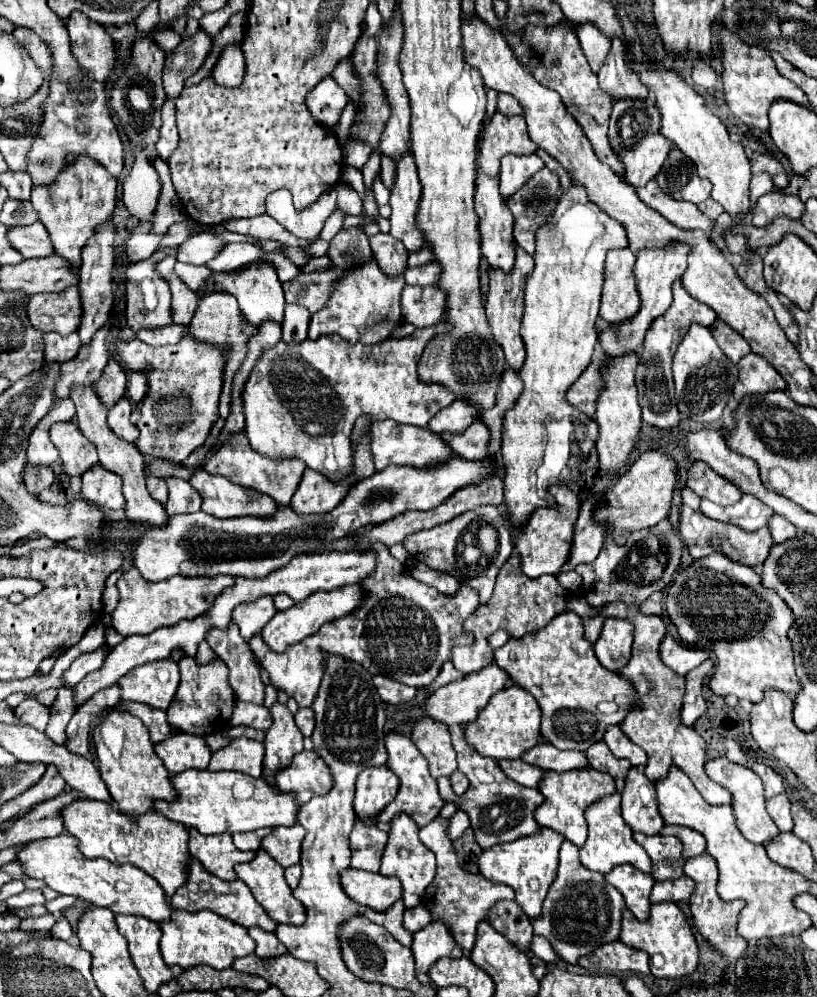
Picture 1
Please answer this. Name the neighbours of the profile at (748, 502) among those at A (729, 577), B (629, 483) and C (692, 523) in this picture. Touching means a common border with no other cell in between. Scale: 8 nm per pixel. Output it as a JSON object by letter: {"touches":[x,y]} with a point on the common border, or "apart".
{"A":"apart","B":"apart","C":{"touches":[730,523]}}

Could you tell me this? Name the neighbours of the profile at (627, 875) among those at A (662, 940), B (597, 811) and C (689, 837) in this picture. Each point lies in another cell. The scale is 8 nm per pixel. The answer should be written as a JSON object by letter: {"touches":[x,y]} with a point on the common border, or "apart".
{"A":{"touches":[636,917]},"B":{"touches":[630,865]},"C":"apart"}

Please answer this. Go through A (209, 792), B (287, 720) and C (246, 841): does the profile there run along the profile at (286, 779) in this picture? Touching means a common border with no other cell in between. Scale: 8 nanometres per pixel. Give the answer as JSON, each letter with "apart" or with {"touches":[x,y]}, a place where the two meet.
{"A":{"touches":[288,791]},"B":{"touches":[286,766]},"C":"apart"}

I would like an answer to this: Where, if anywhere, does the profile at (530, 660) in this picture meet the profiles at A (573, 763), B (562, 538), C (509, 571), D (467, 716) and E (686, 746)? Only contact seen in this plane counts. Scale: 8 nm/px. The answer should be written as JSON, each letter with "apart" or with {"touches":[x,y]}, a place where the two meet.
{"A":{"touches":[562,749]},"B":"apart","C":{"touches":[538,629]},"D":{"touches":[505,670]},"E":{"touches":[637,697]}}

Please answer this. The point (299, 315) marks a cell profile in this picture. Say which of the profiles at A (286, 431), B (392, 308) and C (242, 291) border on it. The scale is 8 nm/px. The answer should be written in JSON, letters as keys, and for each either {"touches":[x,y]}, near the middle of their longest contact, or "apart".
{"A":{"touches":[293,342]},"B":{"touches":[308,325]},"C":{"touches":[283,312]}}

